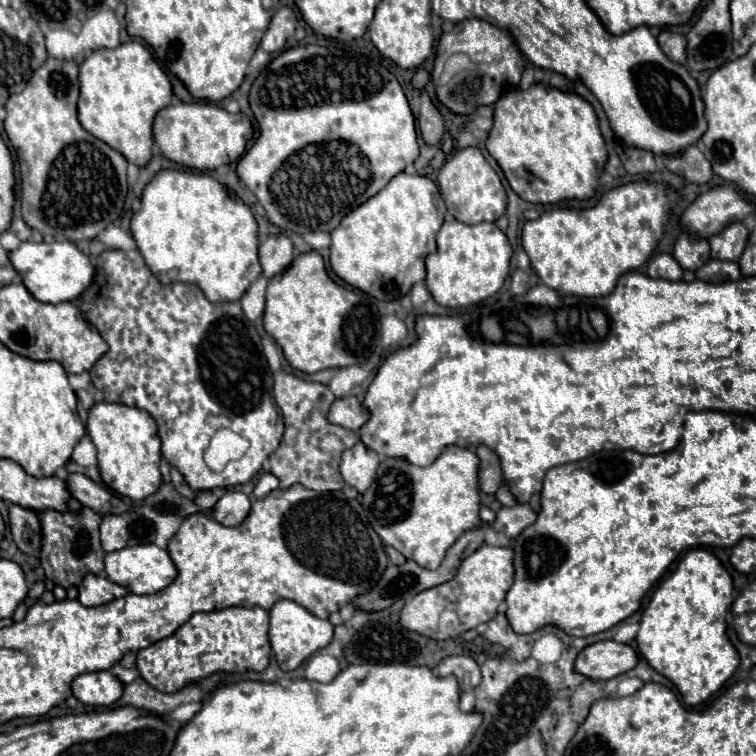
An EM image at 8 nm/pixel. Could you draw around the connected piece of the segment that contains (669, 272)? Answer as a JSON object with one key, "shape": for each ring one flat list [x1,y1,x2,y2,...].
{"shape":[[659,253,655,255,651,261,649,261,649,269,647,269,647,275,653,277,653,279,673,279,673,281,679,281,683,277,683,269,681,265,675,261,673,255,669,253]]}

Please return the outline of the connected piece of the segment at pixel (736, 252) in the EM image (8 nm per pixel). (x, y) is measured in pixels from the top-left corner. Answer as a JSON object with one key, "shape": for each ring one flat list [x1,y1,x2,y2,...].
{"shape":[[741,221,731,223,721,233,709,237,711,257,713,259,733,259,733,261,739,261,739,257,741,257,741,253,745,249,747,237,749,237,749,231,747,231,747,227]]}

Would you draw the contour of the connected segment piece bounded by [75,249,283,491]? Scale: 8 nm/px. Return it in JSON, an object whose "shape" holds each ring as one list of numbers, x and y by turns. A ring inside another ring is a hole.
{"shape":[[137,249,105,251,97,257,95,267,95,281,79,299,75,299,75,305,109,345,109,351,89,371,95,389,99,389,101,377,105,401,123,405,131,405,133,401,135,407,147,411,155,419,161,437,161,455,181,471,193,491,225,489,251,481,261,471,263,461,279,447,283,419,273,401,273,377,263,355,259,333,243,315,241,303,215,305,193,283,159,283],[221,427,245,435,251,441,251,447,243,459,231,461,229,467,215,473,203,461,203,453,209,447,213,433]]}

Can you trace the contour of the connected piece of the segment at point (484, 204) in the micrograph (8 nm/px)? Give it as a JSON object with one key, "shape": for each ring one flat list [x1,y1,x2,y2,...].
{"shape":[[465,147,455,151,441,167,437,181,439,181,441,197,447,205,447,211,461,223,475,225,483,221,497,221,505,213,507,195,505,195,503,183,495,173,495,169,483,157,481,149,477,147]]}

